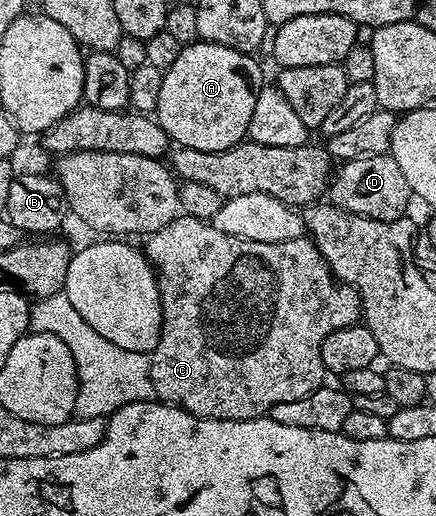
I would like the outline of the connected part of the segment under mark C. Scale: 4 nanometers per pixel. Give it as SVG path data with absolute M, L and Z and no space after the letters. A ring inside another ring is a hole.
M183 214L145 239L148 241L142 244L142 251L148 257L149 264L154 266L162 306L162 330L158 346L150 354L150 378L155 399L184 408L203 420L255 420L258 416L271 413L273 404L294 402L294 398L306 398L306 394L321 388L326 379L322 362L322 342L326 342L326 334L334 334L334 330L342 330L342 326L357 323L361 319L362 309L356 289L333 276L311 239L303 239L293 238L277 244L244 240L222 233L212 222Z

